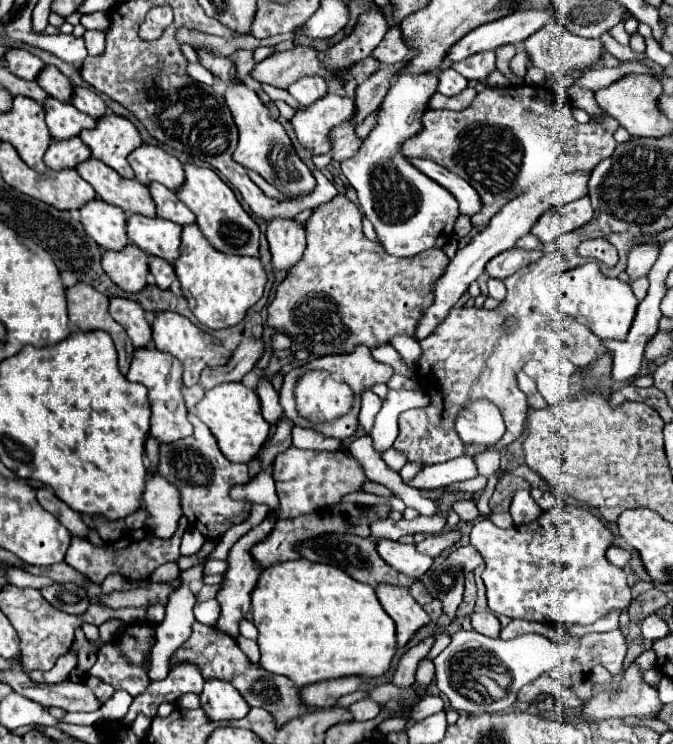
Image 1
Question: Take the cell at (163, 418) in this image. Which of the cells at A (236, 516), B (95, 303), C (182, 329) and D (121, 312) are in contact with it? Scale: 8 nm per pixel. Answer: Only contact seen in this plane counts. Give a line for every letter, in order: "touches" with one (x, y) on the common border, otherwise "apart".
A: touches (182, 437)
B: touches (130, 361)
C: touches (173, 358)
D: touches (143, 347)

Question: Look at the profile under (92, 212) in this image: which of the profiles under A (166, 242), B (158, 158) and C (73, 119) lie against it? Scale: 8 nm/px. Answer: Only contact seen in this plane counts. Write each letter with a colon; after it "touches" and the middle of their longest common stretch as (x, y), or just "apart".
A: touches (126, 228)
B: apart
C: apart

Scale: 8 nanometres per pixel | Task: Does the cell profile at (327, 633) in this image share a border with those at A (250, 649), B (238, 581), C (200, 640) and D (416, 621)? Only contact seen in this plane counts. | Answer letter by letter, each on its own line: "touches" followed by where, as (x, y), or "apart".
A: touches (259, 652)
B: touches (251, 592)
C: touches (280, 674)
D: touches (387, 614)

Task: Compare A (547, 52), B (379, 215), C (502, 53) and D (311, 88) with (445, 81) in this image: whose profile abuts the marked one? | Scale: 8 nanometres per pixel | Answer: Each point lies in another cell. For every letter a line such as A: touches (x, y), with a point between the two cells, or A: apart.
A: apart
B: touches (436, 81)
C: apart
D: apart

